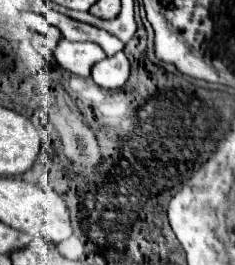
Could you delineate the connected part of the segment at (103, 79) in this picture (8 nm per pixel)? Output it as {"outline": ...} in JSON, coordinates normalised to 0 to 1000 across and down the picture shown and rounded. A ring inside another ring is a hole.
{"outline":[[[494,200],[485,215],[451,215],[409,238],[391,260],[391,298],[434,336],[511,336],[553,291],[553,230],[528,200]]]}

